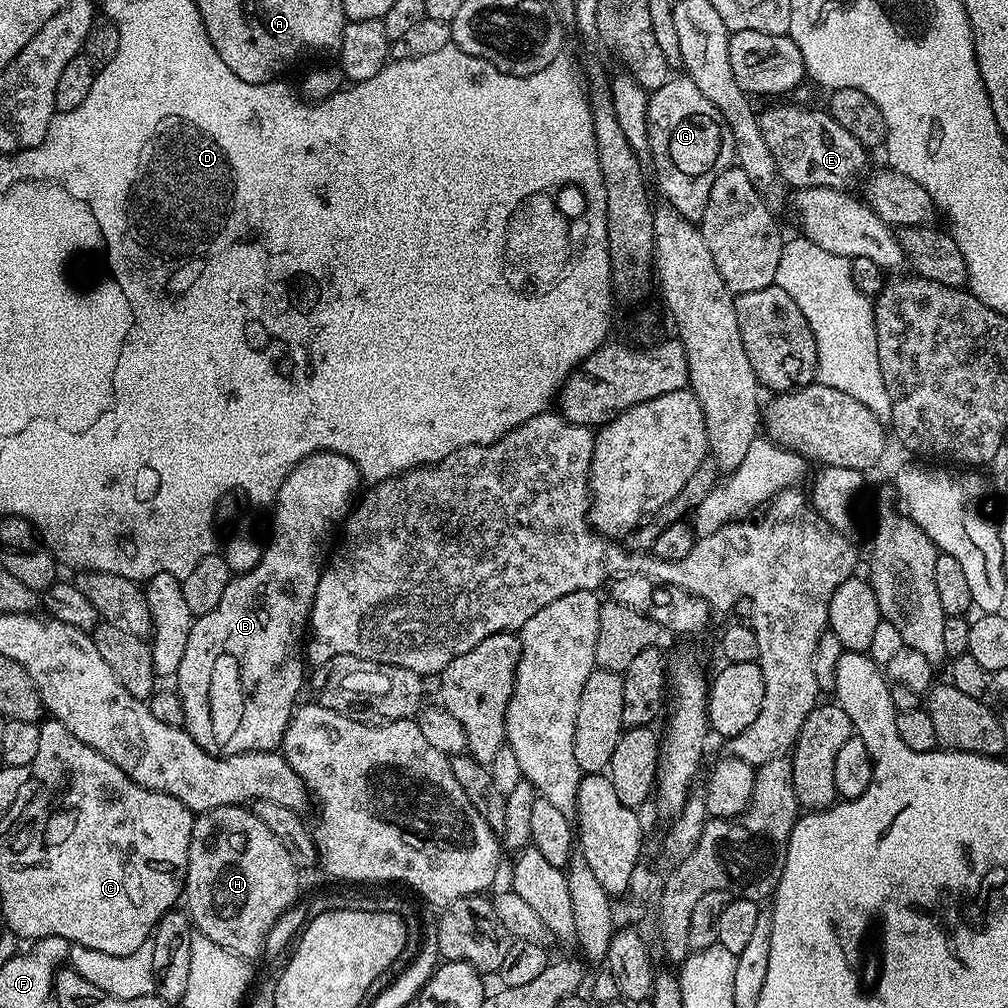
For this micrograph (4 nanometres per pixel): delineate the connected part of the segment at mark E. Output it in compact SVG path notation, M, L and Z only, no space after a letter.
M768 108L759 113L758 121L762 130L762 138L766 140L766 146L770 154L776 159L779 175L784 176L788 184L793 184L793 189L802 188L837 188L847 189L847 184L855 178L856 172L860 172L867 162L869 153L864 145L858 142L852 134L842 130L838 122L827 111L814 112L808 108Z

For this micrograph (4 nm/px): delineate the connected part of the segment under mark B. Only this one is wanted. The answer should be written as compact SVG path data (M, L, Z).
M315 452L301 460L299 464L295 464L290 470L290 474L282 482L282 486L276 495L274 507L271 509L271 511L273 510L272 541L269 539L265 543L264 553L258 562L258 566L254 566L254 570L249 572L233 575L226 586L226 591L222 594L222 602L218 602L218 606L214 606L214 610L210 610L210 614L202 614L193 619L189 638L186 639L186 648L183 651L181 665L178 666L178 670L174 675L174 682L176 682L174 690L179 694L182 702L184 728L190 734L190 738L194 738L194 742L198 742L198 746L202 746L202 750L206 750L215 756L233 756L243 752L271 752L283 745L284 731L288 729L288 724L292 721L292 713L298 704L296 695L299 694L300 687L303 684L305 687L306 684L306 672L304 676L306 660L302 655L302 649L306 644L306 629L309 627L312 615L312 599L316 596L318 590L322 565L330 556L328 532L334 531L335 528L337 531L348 519L348 514L352 511L354 501L358 496L356 487L359 484L362 484L362 477L356 463L337 452Z

